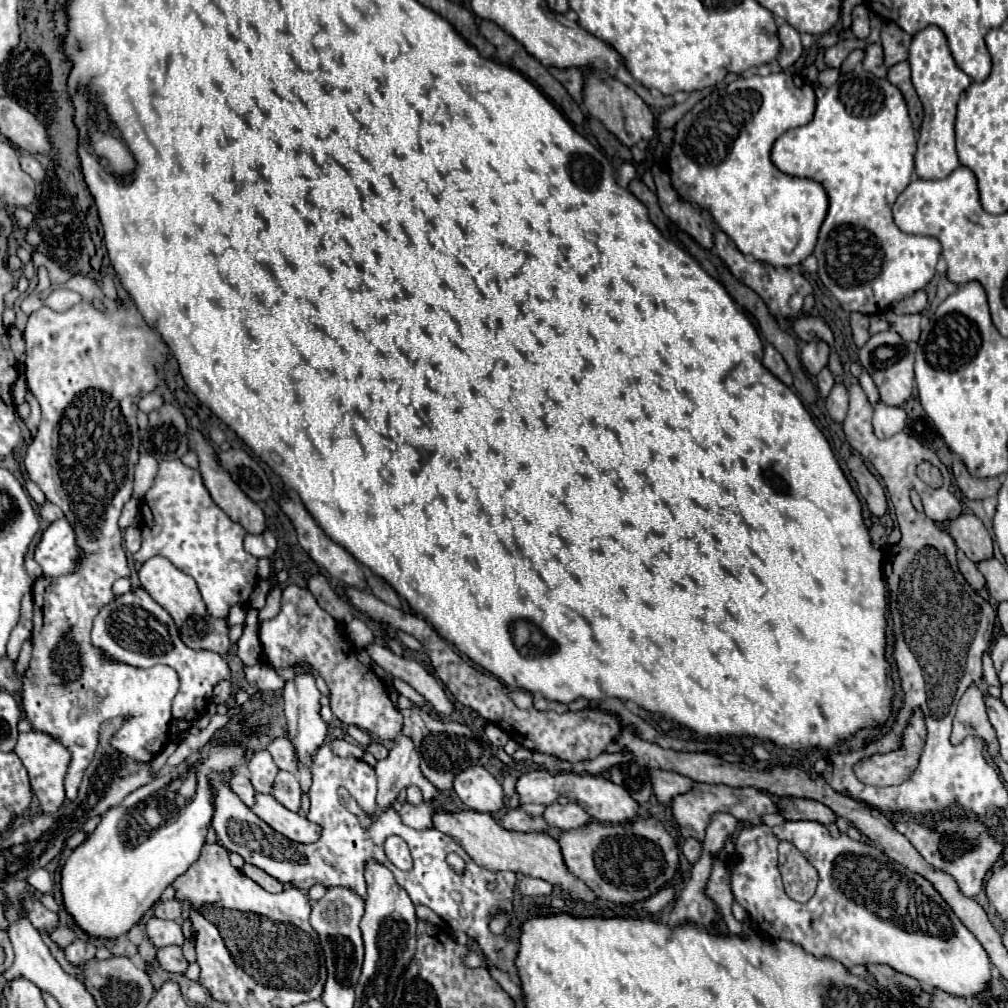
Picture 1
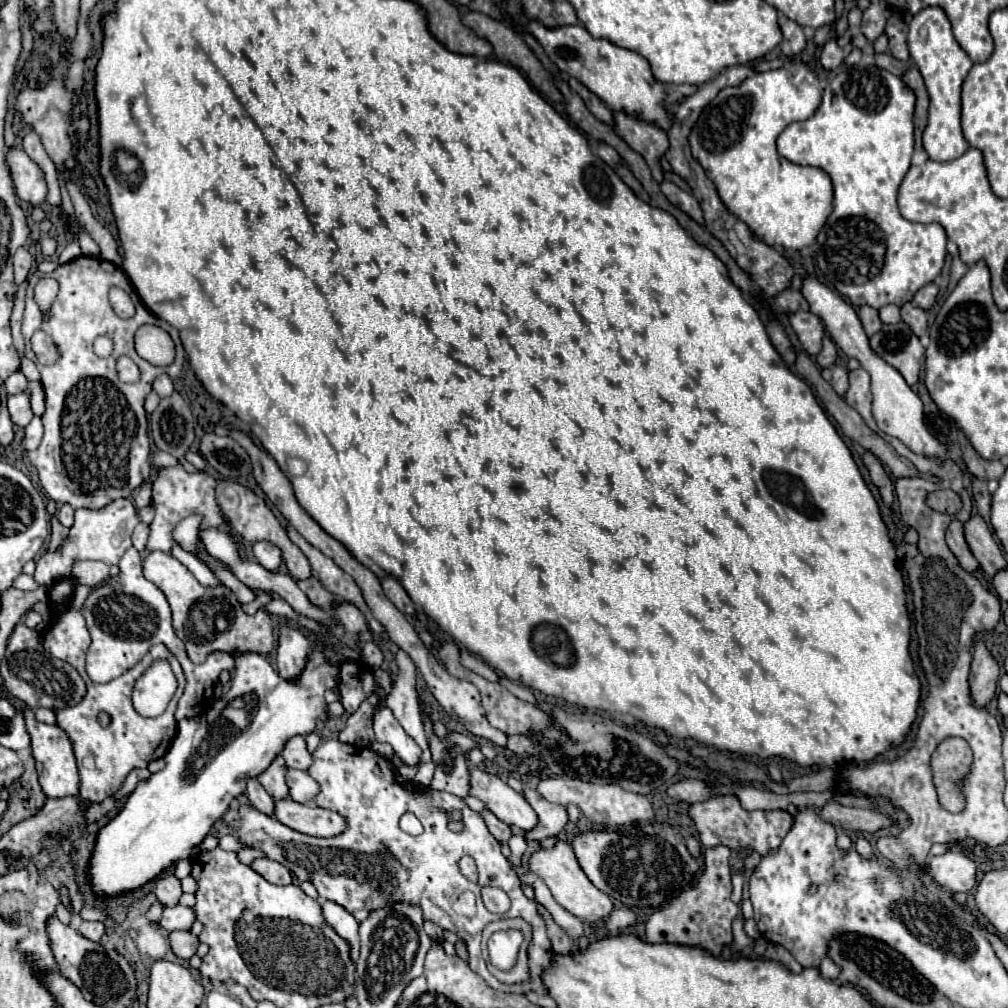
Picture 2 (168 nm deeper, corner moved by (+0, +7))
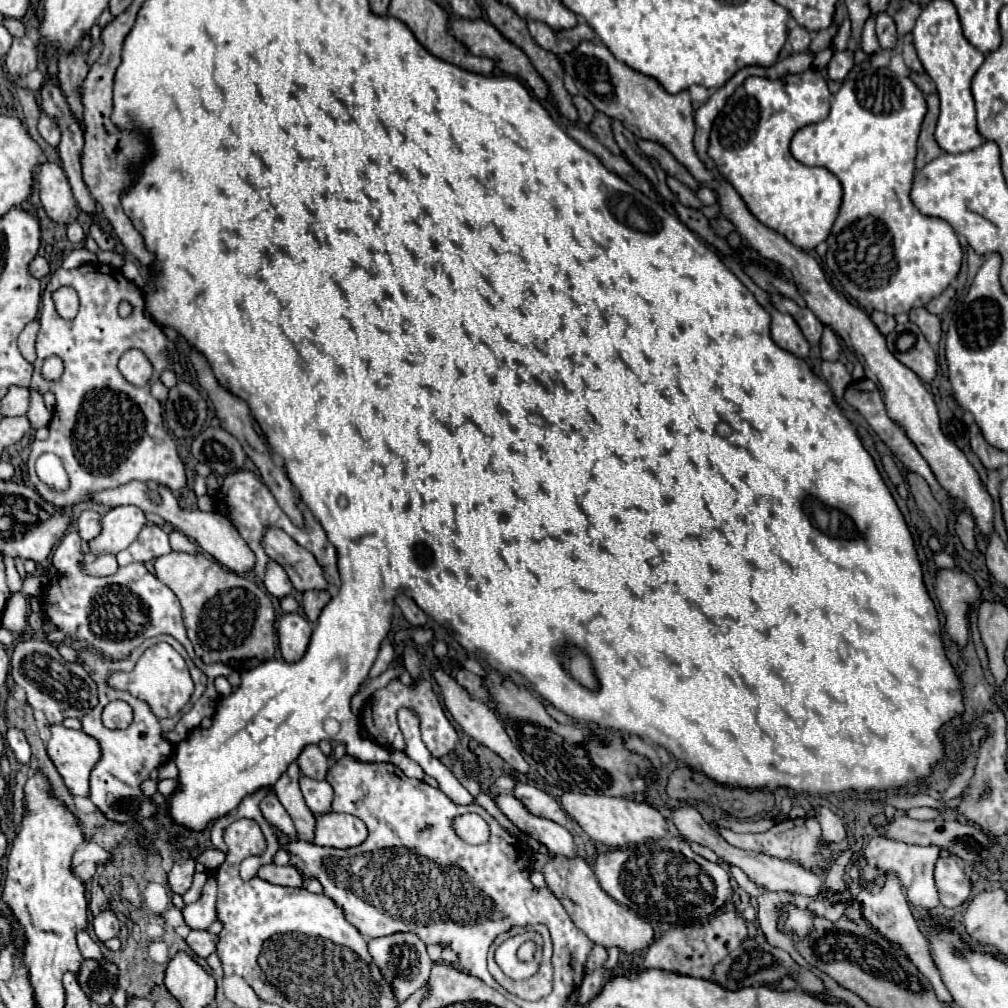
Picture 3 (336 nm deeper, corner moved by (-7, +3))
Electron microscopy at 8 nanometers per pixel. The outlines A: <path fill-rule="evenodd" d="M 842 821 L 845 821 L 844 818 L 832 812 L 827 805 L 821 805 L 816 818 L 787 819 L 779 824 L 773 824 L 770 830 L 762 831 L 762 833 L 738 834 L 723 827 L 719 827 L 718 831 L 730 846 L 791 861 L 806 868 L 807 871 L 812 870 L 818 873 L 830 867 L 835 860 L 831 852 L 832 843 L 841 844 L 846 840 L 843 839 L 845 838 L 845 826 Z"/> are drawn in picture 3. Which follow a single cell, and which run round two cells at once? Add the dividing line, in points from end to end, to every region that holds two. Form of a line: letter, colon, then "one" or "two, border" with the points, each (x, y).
A: two, border (816, 818), (821, 828), (821, 836), (831, 843)

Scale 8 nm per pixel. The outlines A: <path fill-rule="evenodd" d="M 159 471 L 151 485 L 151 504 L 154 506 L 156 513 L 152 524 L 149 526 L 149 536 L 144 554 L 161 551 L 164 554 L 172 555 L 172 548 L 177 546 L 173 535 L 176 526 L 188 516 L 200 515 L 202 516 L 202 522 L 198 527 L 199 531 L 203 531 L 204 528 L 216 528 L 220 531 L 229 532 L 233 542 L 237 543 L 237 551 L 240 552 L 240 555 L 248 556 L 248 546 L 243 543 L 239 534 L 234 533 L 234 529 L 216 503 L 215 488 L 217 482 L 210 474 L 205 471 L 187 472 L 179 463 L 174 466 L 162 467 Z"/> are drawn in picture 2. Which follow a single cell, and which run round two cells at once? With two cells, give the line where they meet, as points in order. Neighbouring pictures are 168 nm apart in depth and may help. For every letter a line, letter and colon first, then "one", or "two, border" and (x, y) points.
A: one

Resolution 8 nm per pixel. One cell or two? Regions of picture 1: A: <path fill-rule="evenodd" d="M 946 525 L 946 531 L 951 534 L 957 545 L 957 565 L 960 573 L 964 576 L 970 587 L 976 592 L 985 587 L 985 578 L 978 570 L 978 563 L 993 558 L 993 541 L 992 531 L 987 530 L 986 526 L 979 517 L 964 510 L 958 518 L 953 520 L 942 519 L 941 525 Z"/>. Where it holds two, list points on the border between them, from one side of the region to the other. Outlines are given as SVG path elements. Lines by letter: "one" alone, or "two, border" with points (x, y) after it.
A: two, border (957, 548), (967, 556), (977, 564)

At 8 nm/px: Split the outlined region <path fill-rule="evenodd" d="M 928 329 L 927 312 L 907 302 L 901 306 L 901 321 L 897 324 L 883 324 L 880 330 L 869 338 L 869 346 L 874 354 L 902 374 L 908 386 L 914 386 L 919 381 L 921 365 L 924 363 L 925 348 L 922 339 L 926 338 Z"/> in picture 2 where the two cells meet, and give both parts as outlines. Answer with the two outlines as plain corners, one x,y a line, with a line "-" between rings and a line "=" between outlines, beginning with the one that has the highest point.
911,302
901,306
901,321
910,326
912,332
919,339
926,338
928,334
929,324
927,321
927,312
923,308
913,306
=
903,321
883,324
880,330
869,338
869,346
874,354
898,370
908,386
914,386
919,381
925,357
922,343
923,340

